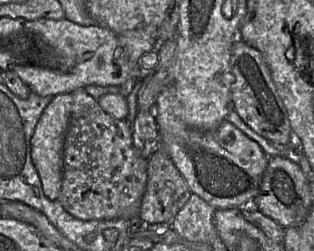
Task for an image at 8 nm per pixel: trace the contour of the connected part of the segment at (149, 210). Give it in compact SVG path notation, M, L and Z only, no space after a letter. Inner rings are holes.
M161 147L149 157L147 176L139 217L145 224L170 224L192 192Z

